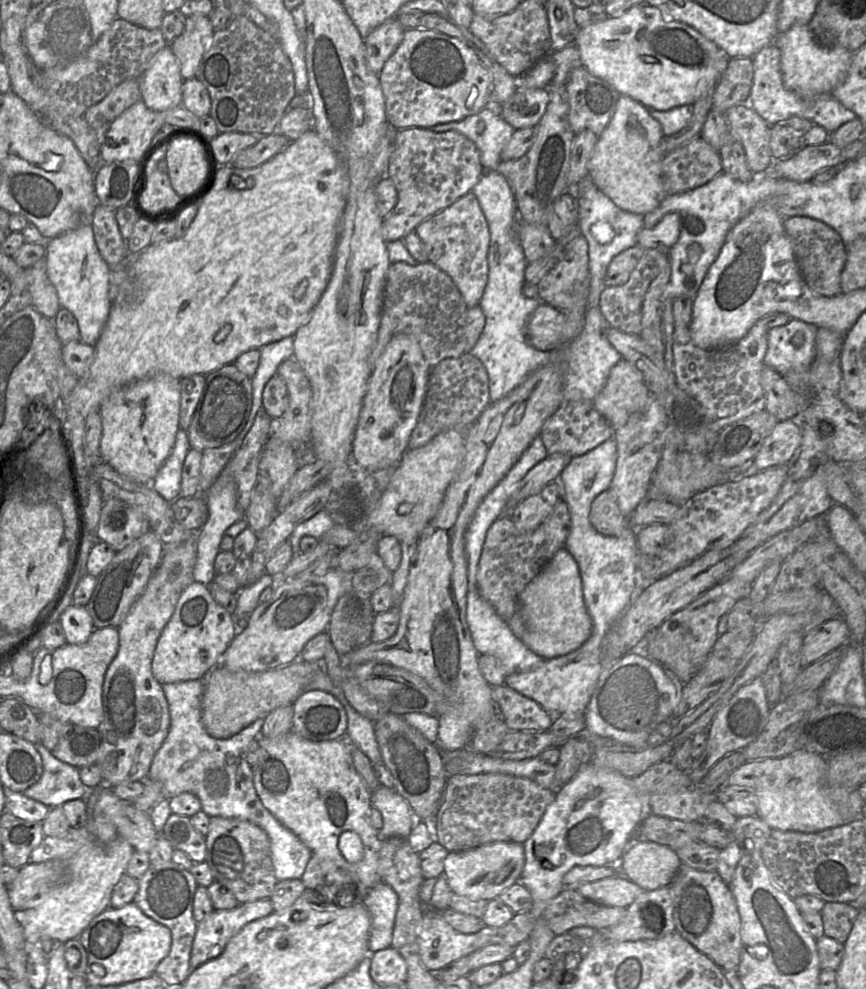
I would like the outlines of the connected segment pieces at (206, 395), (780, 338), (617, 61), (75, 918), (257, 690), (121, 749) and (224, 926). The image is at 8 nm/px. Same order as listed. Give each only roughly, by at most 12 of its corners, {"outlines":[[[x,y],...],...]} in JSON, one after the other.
{"outlines":[[[234,363],[205,375],[186,430],[202,452],[246,425],[251,378]],[[792,318],[768,331],[764,365],[807,369],[818,327]],[[657,7],[579,28],[582,66],[647,109],[693,105],[730,58]],[[86,826],[44,836],[29,862],[72,878],[15,911],[26,943],[77,939],[110,907],[133,847]],[[322,662],[214,667],[202,724],[228,739],[308,690]],[[197,532],[164,545],[105,673],[101,787],[142,781],[168,735],[152,673],[194,582]],[[270,898],[213,910],[197,924],[192,970],[218,957]]]}

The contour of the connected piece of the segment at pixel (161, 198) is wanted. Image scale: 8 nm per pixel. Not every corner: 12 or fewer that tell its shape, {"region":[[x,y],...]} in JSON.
{"region":[[168,147],[147,164],[141,205],[155,214],[173,211],[184,199],[167,173]]}

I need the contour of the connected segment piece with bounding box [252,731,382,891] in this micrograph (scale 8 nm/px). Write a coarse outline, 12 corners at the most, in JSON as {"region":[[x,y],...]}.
{"region":[[259,735],[262,804],[312,852],[382,881],[346,738]]}

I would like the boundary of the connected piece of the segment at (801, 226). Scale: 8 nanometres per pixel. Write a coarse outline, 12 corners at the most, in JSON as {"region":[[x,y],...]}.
{"region":[[806,216],[783,226],[809,288],[841,293],[847,249]]}

